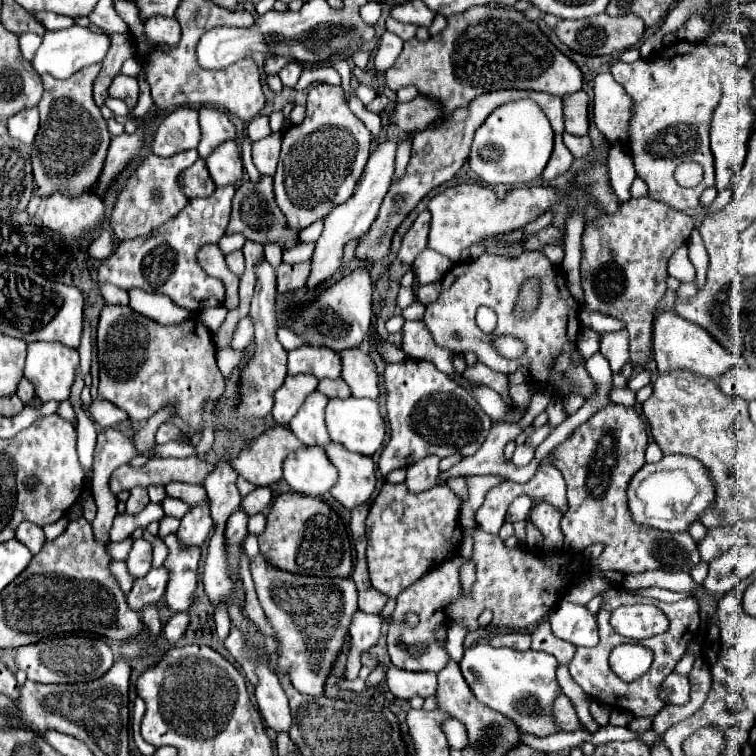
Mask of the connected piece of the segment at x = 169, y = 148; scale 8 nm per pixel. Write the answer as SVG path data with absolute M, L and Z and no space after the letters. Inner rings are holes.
M179 107L169 113L153 133L151 151L161 157L171 157L175 153L195 149L201 139L199 115L191 107Z

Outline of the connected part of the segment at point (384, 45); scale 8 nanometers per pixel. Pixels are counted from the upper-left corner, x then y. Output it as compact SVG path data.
M385 31L385 35L381 37L377 55L373 57L373 71L375 73L385 73L395 63L401 49L403 49L403 39L397 37L391 31Z

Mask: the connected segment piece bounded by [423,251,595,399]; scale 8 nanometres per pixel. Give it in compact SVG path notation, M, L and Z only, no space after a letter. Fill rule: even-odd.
M541 251L521 253L519 257L499 257L491 253L483 253L475 261L459 263L449 270L445 279L441 281L443 291L437 301L427 305L425 309L425 323L433 333L437 345L453 351L453 353L467 353L475 351L479 361L495 371L503 371L507 375L515 373L519 363L527 369L531 383L549 395L555 395L557 389L569 381L575 385L577 393L583 399L589 399L595 393L595 383L585 369L585 359L581 363L573 363L573 351L577 349L577 333L579 333L579 303L567 289L567 279L561 269L555 267ZM527 279L539 281L539 303L533 315L515 317L515 303L521 291L521 285ZM479 305L491 307L497 317L497 329L491 335L485 335L475 323L475 311ZM501 335L517 337L525 345L525 353L517 359L507 359L493 351L493 339Z

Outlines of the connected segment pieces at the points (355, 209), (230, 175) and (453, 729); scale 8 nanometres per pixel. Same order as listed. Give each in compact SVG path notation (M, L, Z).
M387 139L383 143L379 143L375 147L375 151L371 153L367 165L365 165L365 171L359 179L359 185L355 187L355 193L343 203L339 205L337 209L333 209L327 217L325 217L325 229L315 245L315 251L313 251L313 257L311 257L311 275L307 279L307 289L315 289L317 285L329 281L333 277L333 273L341 267L341 259L343 259L343 247L365 235L367 229L371 227L371 223L375 221L377 217L377 211L379 211L379 205L391 185L391 179L393 179L393 173L395 173L395 151L397 151L397 143L393 139Z
M225 141L223 145L217 145L211 151L211 155L205 159L205 163L217 187L229 185L229 183L235 185L243 175L241 153L235 141Z
M447 719L443 723L443 729L445 729L445 735L447 735L449 745L453 749L463 751L467 747L467 733L465 733L465 725L463 723L459 723L457 719Z

